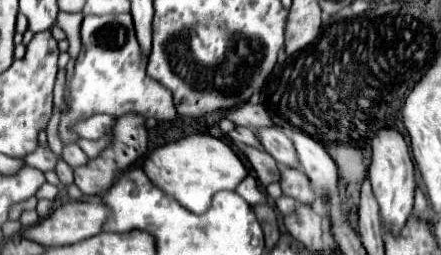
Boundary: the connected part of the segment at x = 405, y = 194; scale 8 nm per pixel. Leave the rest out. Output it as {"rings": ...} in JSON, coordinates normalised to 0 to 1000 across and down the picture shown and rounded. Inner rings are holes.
{"rings":[[[857,506],[844,545],[844,647],[839,647],[839,710],[848,765],[862,804],[862,851],[875,882],[902,914],[921,859],[934,835],[939,804],[939,733],[943,733],[943,671],[939,631],[925,592],[925,569],[902,506]]]}

